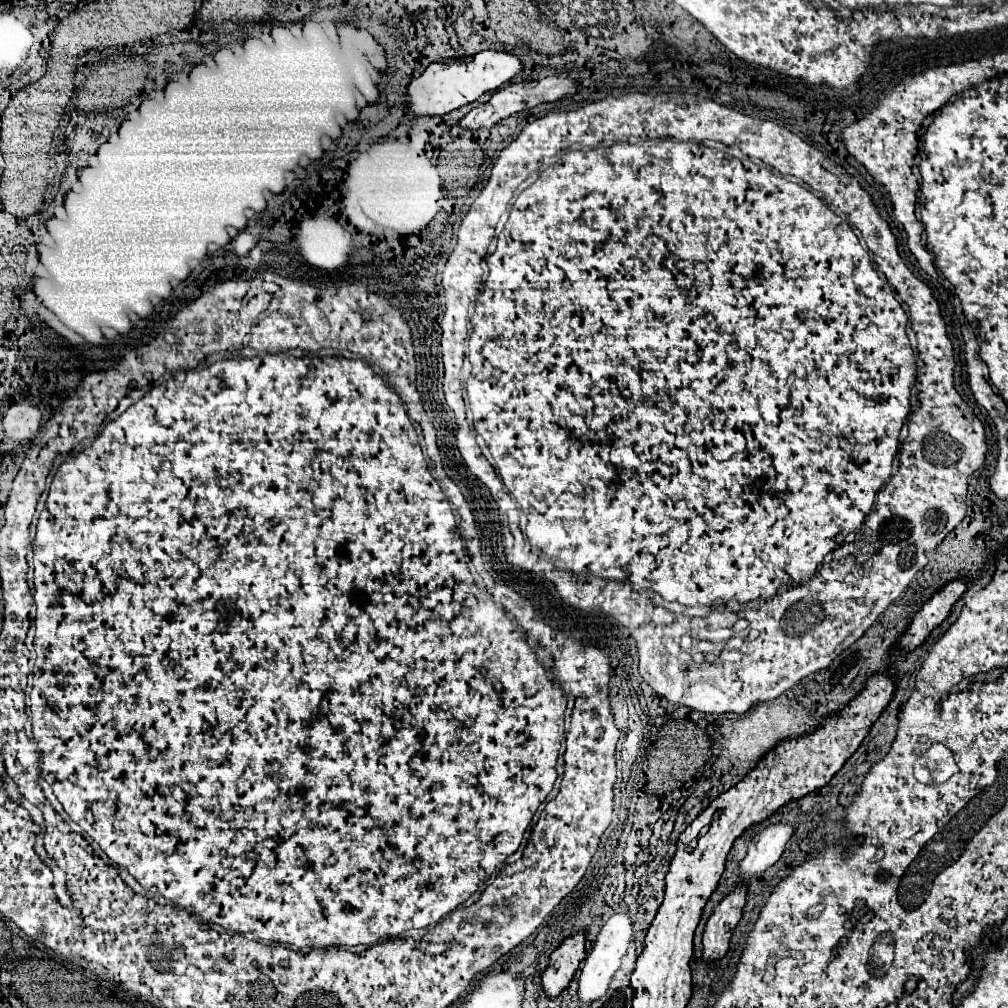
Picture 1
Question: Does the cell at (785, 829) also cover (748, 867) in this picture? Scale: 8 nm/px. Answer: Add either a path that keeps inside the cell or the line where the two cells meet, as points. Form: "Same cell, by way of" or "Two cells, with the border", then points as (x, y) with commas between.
Same cell, by way of (770, 851)

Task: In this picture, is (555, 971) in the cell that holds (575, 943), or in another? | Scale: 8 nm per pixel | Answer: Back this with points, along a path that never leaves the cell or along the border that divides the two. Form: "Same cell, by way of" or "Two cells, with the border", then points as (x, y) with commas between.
Same cell, by way of (557, 978), (551, 975)

